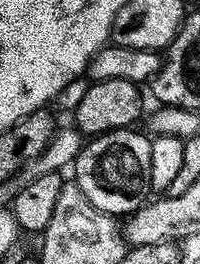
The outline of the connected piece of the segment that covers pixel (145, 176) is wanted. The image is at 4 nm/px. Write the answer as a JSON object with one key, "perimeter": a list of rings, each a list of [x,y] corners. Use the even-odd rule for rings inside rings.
{"perimeter":[[[139,129],[107,131],[103,135],[88,138],[80,146],[79,154],[73,160],[73,181],[97,209],[107,215],[127,217],[143,206],[151,191],[150,144],[151,139],[143,136]]]}

